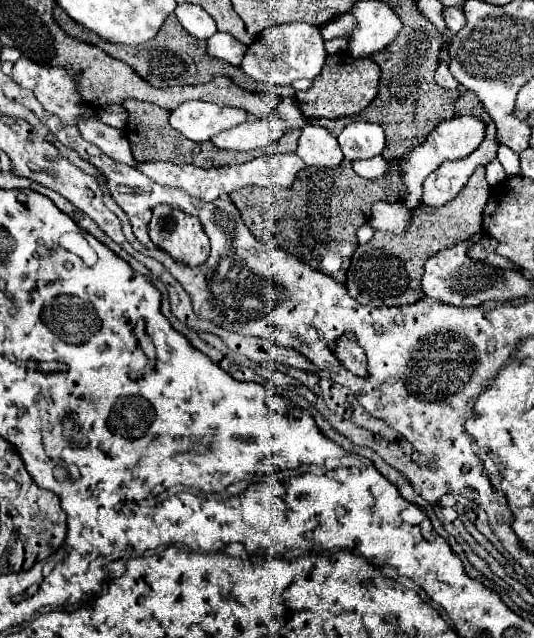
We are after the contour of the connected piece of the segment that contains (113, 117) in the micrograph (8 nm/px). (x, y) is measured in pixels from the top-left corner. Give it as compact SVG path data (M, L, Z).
M108 105L104 109L98 111L98 117L102 123L116 127L116 129L124 129L126 121L128 121L128 111L122 105Z

